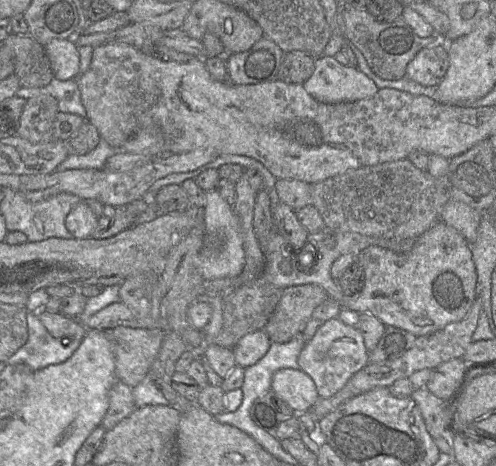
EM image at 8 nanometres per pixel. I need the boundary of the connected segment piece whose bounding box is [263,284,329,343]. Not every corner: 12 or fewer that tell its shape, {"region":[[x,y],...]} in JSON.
{"region":[[318,285],[288,287],[263,329],[271,342],[303,331],[328,299]]}

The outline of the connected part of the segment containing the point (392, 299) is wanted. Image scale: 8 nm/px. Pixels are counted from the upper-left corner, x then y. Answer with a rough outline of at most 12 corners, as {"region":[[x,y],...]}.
{"region":[[438,221],[407,253],[357,254],[341,308],[416,337],[475,298],[470,245]]}

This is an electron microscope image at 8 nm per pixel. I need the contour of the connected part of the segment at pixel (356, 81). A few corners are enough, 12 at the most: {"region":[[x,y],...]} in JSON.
{"region":[[324,55],[303,86],[326,104],[379,90],[360,70]]}

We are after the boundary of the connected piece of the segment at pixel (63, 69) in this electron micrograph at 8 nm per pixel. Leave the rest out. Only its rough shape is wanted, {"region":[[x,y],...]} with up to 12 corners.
{"region":[[73,39],[44,45],[54,78],[75,79],[79,48]]}

